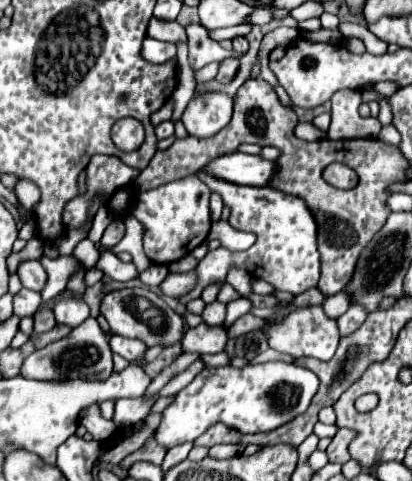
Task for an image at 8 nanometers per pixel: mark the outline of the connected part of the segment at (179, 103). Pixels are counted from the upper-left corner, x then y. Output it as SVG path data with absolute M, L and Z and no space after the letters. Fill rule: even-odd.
M184 41L176 43L178 61L178 83L172 97L175 101L171 120L175 123L181 118L186 106L194 95L196 88L195 71L188 61L188 47Z

